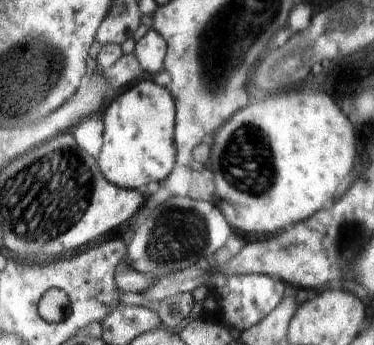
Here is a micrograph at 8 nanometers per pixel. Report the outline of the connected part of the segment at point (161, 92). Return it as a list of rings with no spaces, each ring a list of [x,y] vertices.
[[[141,81],[137,85],[129,88],[124,94],[121,94],[117,100],[110,100],[107,106],[100,111],[105,126],[103,135],[103,148],[97,158],[99,170],[103,178],[119,188],[129,190],[144,190],[149,182],[159,182],[163,184],[169,176],[176,162],[175,146],[175,119],[176,108],[173,97],[165,87],[158,85],[155,81]]]

